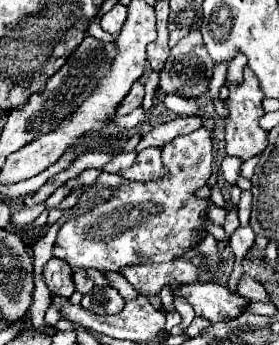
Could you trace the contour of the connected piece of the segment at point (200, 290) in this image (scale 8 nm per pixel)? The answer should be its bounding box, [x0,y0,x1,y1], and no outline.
[175,282,249,322]

